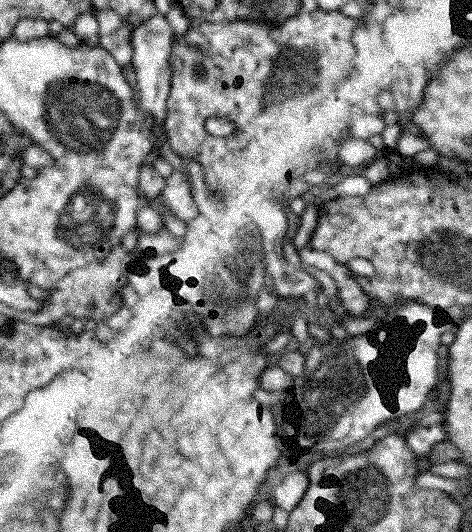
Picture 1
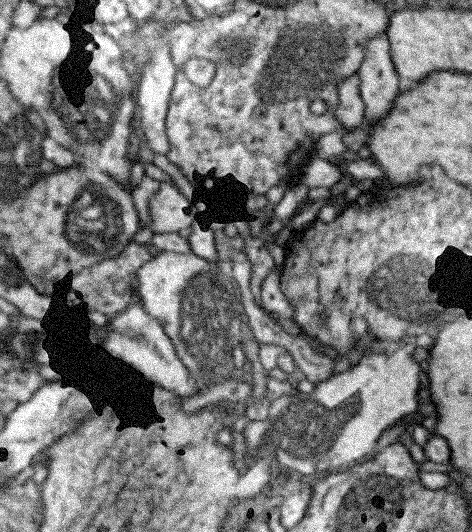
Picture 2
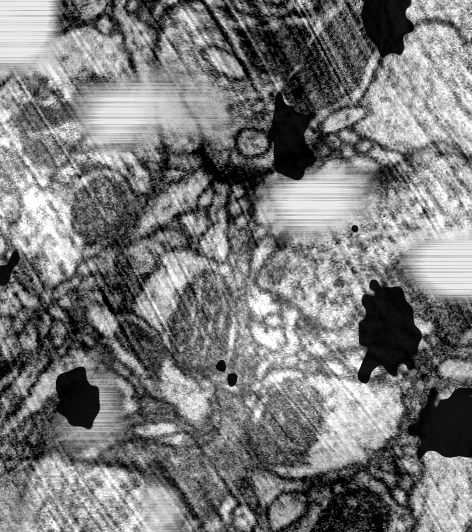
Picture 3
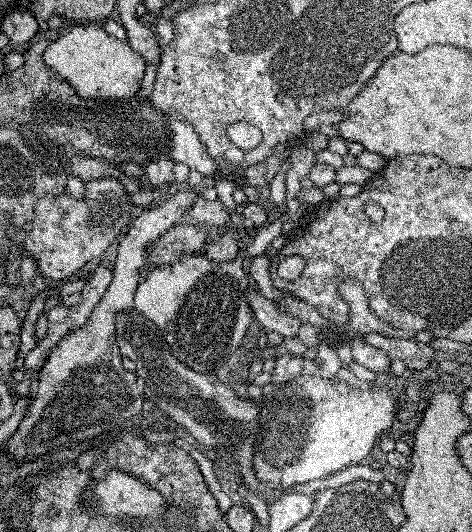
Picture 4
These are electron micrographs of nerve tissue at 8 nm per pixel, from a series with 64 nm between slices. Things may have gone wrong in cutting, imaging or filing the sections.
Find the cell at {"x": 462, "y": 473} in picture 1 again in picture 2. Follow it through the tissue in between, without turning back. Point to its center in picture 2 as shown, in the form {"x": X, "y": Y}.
{"x": 428, "y": 467}

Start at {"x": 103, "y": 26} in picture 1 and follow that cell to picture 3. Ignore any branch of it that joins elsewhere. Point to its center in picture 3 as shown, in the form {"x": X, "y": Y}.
{"x": 88, "y": 1}

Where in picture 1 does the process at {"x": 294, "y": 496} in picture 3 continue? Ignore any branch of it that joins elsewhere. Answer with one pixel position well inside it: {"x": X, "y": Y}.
{"x": 294, "y": 489}

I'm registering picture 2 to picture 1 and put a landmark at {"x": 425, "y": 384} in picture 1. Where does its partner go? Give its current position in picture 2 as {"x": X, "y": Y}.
{"x": 416, "y": 384}

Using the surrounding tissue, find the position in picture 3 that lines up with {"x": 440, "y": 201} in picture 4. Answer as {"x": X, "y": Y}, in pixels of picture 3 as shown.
{"x": 452, "y": 200}

